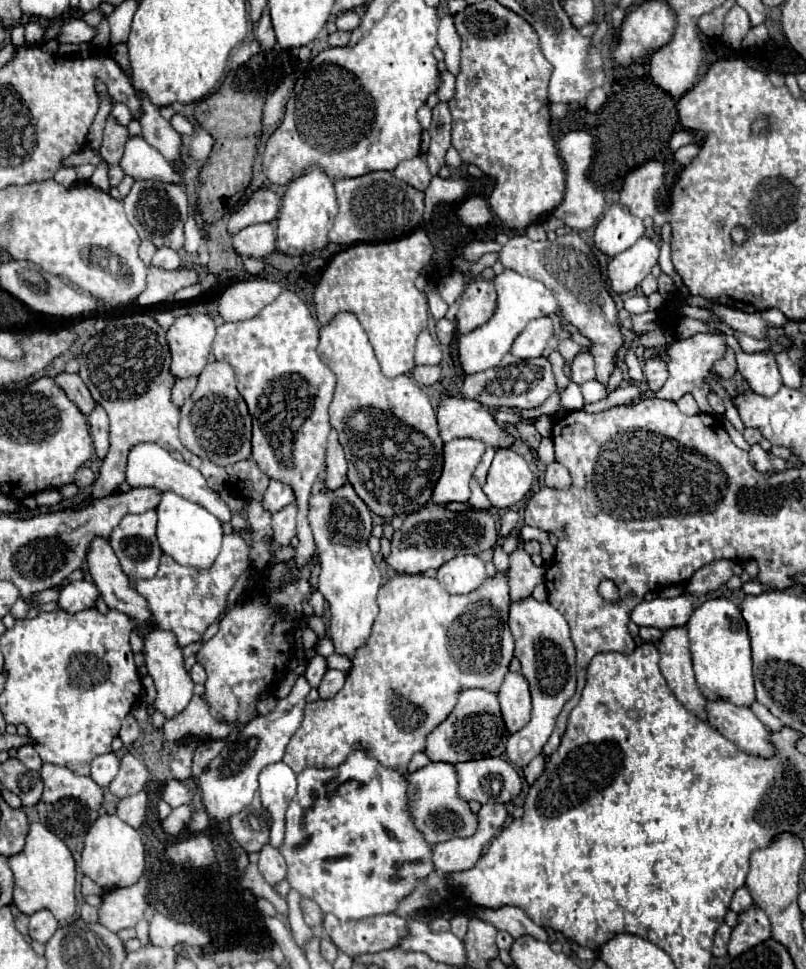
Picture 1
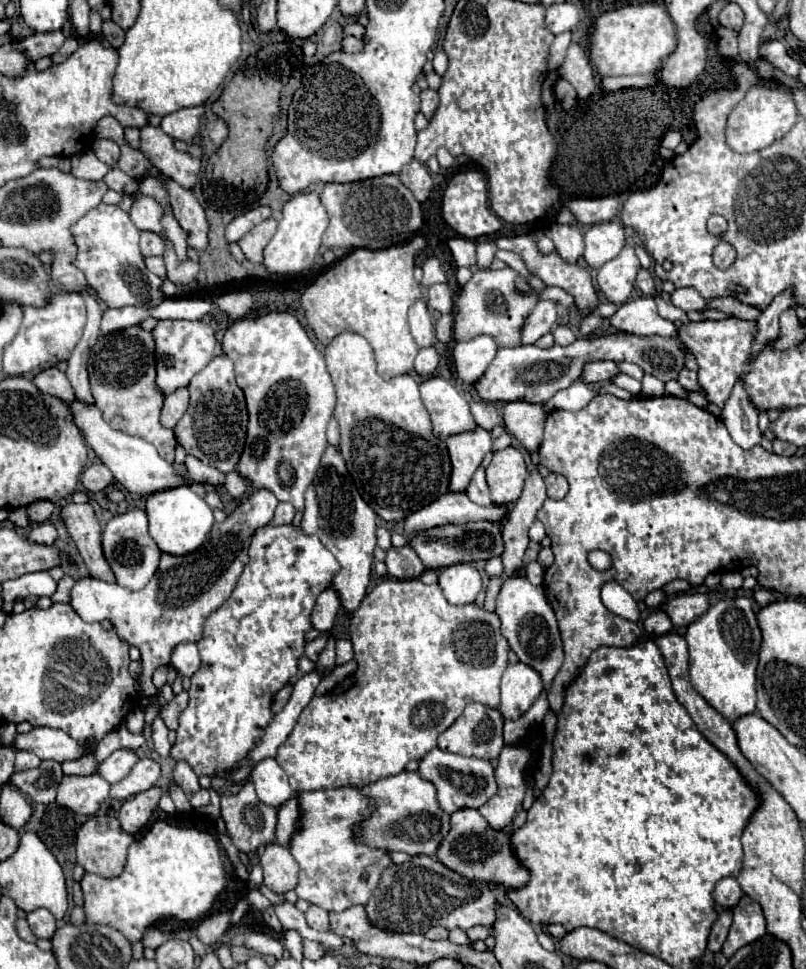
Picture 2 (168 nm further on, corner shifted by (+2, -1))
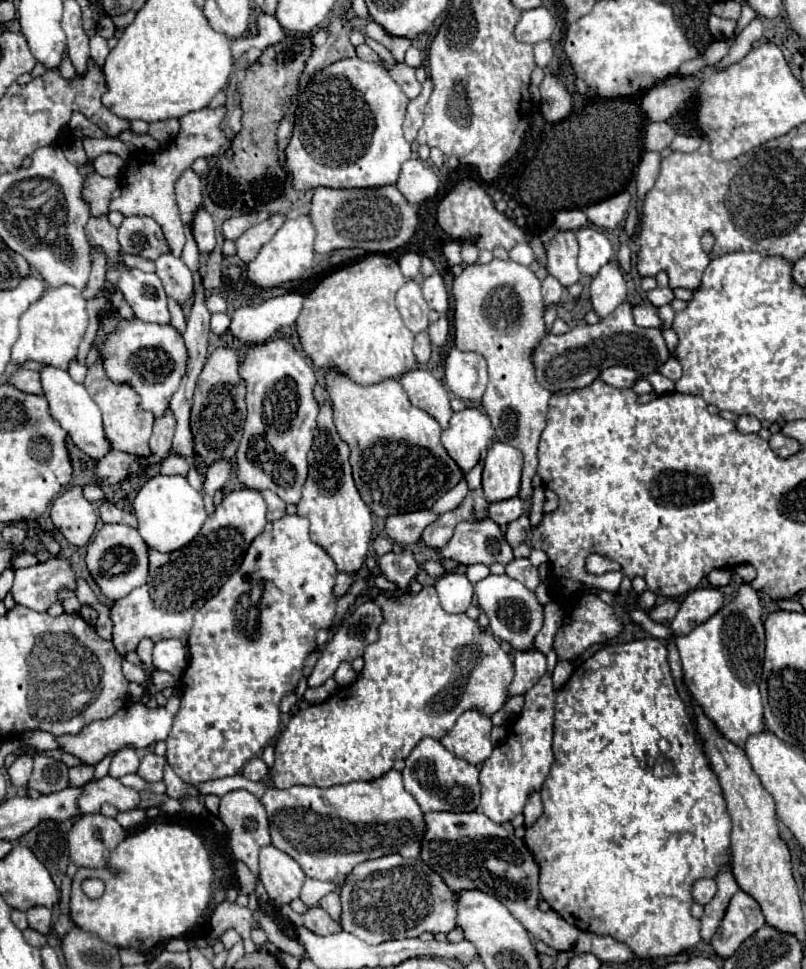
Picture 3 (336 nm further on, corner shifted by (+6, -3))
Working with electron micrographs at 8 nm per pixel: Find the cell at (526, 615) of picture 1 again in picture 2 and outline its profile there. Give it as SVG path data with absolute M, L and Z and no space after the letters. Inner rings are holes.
M527 577L505 579L501 593L497 595L495 613L501 619L501 633L509 641L509 647L515 651L519 661L535 667L539 677L543 679L543 689L549 691L555 675L563 665L563 641L557 627L557 617L553 607L549 605L541 587L535 587L527 581Z

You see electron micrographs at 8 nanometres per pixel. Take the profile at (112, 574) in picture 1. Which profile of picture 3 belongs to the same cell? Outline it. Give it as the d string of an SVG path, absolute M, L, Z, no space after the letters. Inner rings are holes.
M75 485L57 495L51 505L51 521L75 547L91 541L97 525L95 507L83 497L83 487Z

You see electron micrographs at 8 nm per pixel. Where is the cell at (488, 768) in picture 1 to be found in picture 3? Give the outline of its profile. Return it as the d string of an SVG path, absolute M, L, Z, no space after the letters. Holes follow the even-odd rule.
M425 737L405 759L403 785L415 797L423 813L431 811L475 811L479 805L479 769L453 753L441 741Z

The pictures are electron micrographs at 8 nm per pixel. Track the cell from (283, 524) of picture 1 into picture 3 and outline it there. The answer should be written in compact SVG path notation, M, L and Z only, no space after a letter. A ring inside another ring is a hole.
M265 489L265 491L261 491L261 495L263 495L265 503L267 503L267 521L275 521L275 519L285 515L285 503L275 493Z

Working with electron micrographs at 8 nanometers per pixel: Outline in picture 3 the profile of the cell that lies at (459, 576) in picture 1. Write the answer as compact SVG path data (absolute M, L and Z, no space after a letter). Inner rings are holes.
M451 571L451 573L445 573L443 577L439 577L435 583L435 589L439 593L441 607L447 613L465 613L467 607L471 605L473 585L459 571Z

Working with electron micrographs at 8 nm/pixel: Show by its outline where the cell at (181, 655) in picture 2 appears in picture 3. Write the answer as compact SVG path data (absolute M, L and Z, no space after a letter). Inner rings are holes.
M179 639L159 641L153 647L153 665L159 671L167 671L179 677L189 665L189 649Z

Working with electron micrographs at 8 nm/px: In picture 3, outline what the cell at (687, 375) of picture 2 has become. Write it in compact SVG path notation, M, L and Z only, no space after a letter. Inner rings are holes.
M669 357L663 365L661 365L661 369L659 369L659 373L661 375L665 375L667 379L671 379L671 381L679 381L679 377L681 377L681 365L679 365L679 361L675 359L675 357Z

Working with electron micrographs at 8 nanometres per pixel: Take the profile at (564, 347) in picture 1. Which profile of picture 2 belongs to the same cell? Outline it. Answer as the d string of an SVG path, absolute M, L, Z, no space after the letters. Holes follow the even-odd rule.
M567 325L555 327L555 329L553 329L553 337L555 337L555 343L557 343L557 345L571 345L571 343L577 339L575 333L573 333Z

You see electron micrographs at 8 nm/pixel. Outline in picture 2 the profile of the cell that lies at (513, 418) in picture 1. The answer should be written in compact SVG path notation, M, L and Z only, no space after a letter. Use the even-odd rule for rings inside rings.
M473 401L471 403L471 413L477 421L479 427L491 431L495 425L499 425L503 419L501 419L501 413L499 413L499 407L495 403L485 403L485 401Z

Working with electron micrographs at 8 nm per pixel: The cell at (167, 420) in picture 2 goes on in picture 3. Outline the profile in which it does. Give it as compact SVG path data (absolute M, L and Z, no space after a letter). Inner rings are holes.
M167 411L167 415L157 419L155 425L153 425L153 435L151 435L151 441L149 441L151 457L145 457L147 465L161 463L167 457L167 453L171 449L173 431L175 431L175 417L173 417L171 411Z

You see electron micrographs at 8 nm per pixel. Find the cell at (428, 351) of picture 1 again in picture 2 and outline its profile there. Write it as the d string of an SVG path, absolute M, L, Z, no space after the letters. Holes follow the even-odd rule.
M417 301L411 309L409 309L409 325L411 325L411 333L415 343L423 349L423 347L431 347L435 345L435 327L431 321L431 315L425 307L425 301Z

